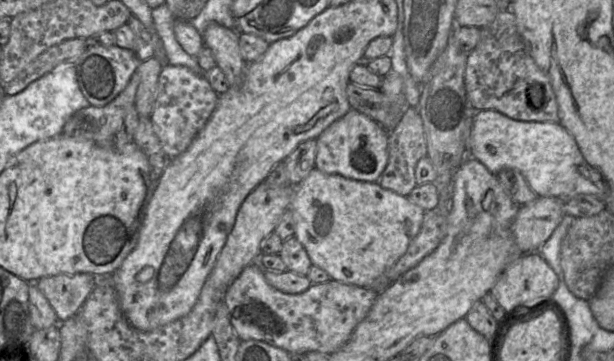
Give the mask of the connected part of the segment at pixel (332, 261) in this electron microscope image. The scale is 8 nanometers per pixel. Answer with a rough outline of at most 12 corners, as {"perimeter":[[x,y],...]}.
{"perimeter":[[315,167],[294,236],[333,280],[371,287],[426,213],[378,182]]}

